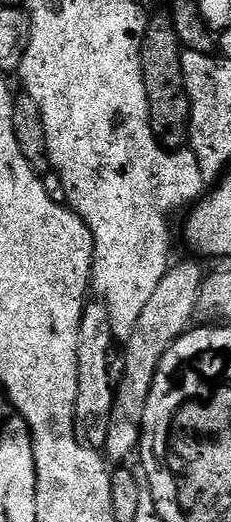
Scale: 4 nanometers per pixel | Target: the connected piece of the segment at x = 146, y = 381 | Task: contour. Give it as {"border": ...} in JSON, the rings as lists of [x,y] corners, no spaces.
{"border":[[[181,262],[170,265],[169,270],[163,276],[163,280],[159,280],[159,288],[155,288],[151,300],[147,300],[147,304],[143,304],[143,312],[139,315],[139,320],[135,324],[135,332],[131,332],[131,340],[127,340],[123,344],[123,353],[125,355],[125,375],[123,380],[116,383],[115,393],[113,396],[113,407],[109,410],[109,420],[104,427],[105,433],[105,450],[106,455],[114,454],[117,458],[125,458],[129,453],[138,449],[141,441],[141,421],[143,420],[143,412],[147,404],[147,396],[151,392],[151,384],[157,375],[159,364],[163,360],[163,356],[173,345],[177,339],[185,335],[190,329],[191,323],[194,321],[197,310],[197,301],[201,295],[201,284],[205,281],[206,271],[201,271],[202,263],[197,262]]]}

